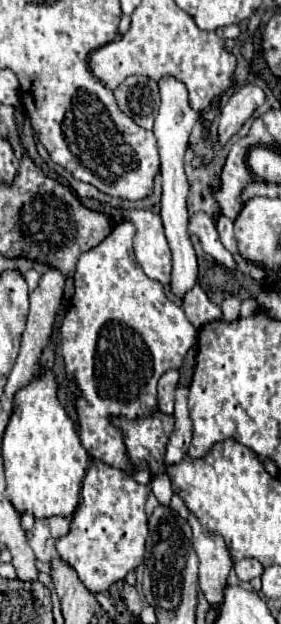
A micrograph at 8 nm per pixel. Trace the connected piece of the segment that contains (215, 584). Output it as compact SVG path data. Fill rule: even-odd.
M178 495L172 497L170 509L176 511L182 519L186 519L192 527L192 543L200 559L200 591L212 605L218 605L222 601L222 589L232 567L232 559L224 545L224 539L218 535L208 535L208 531L198 523L194 513L188 511L188 507Z

